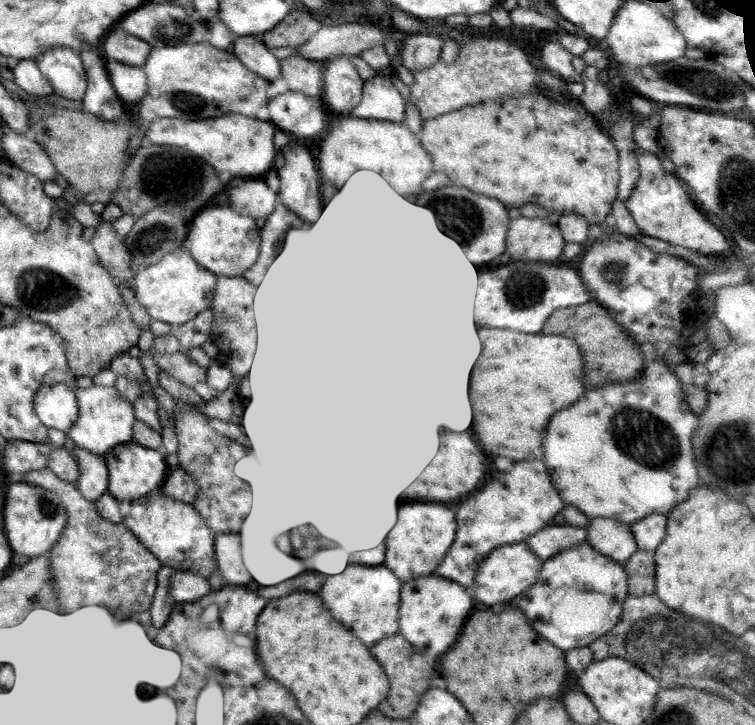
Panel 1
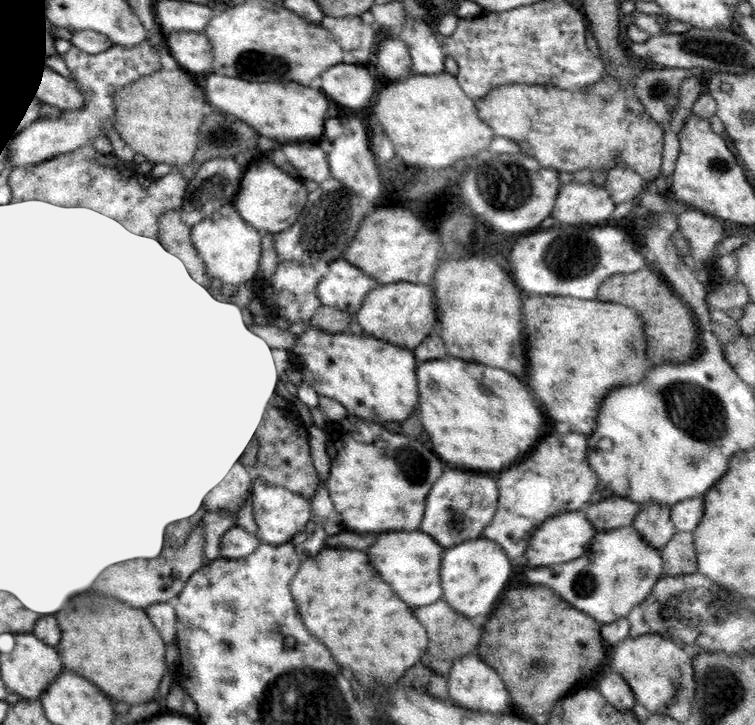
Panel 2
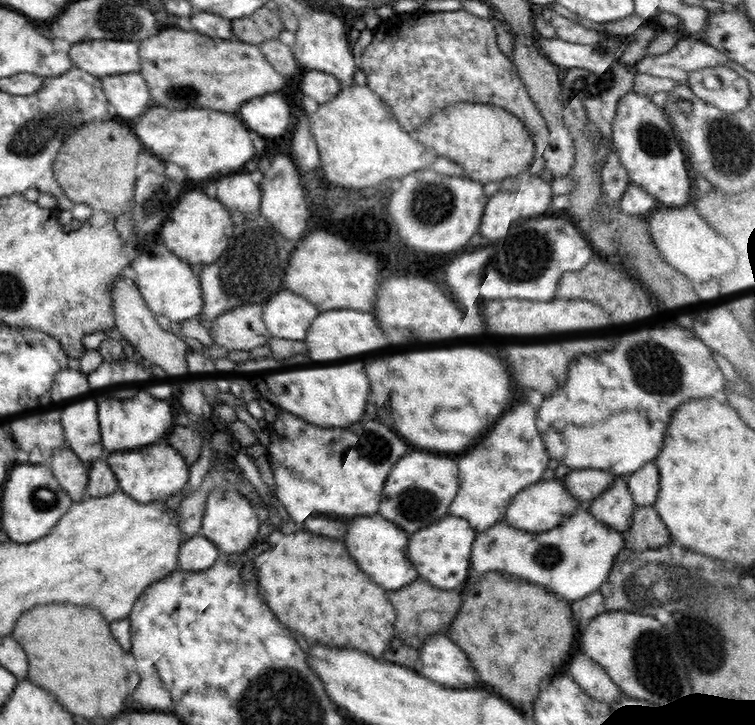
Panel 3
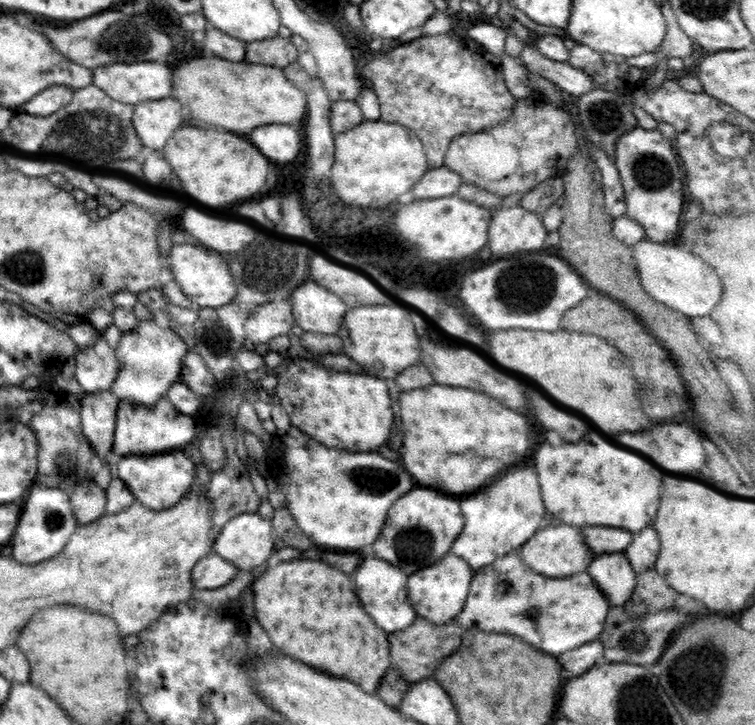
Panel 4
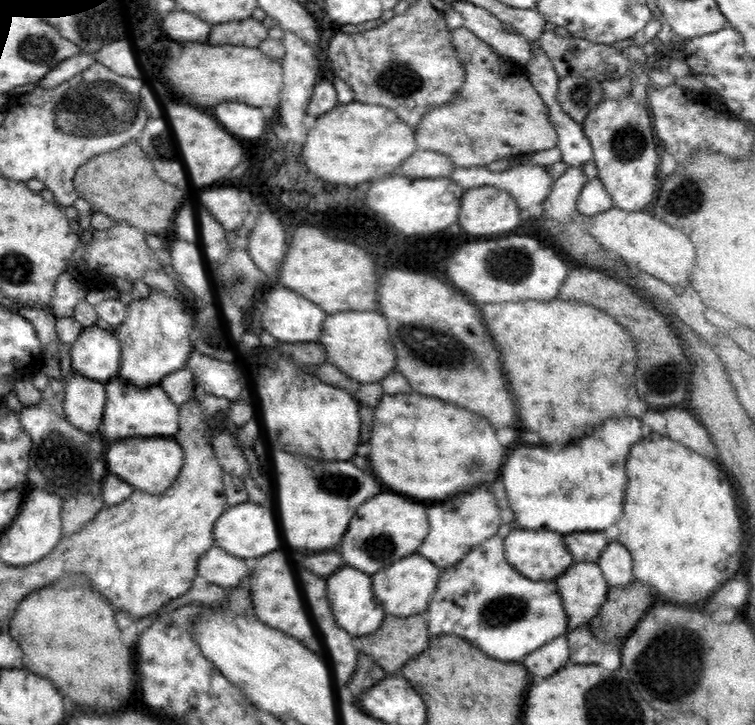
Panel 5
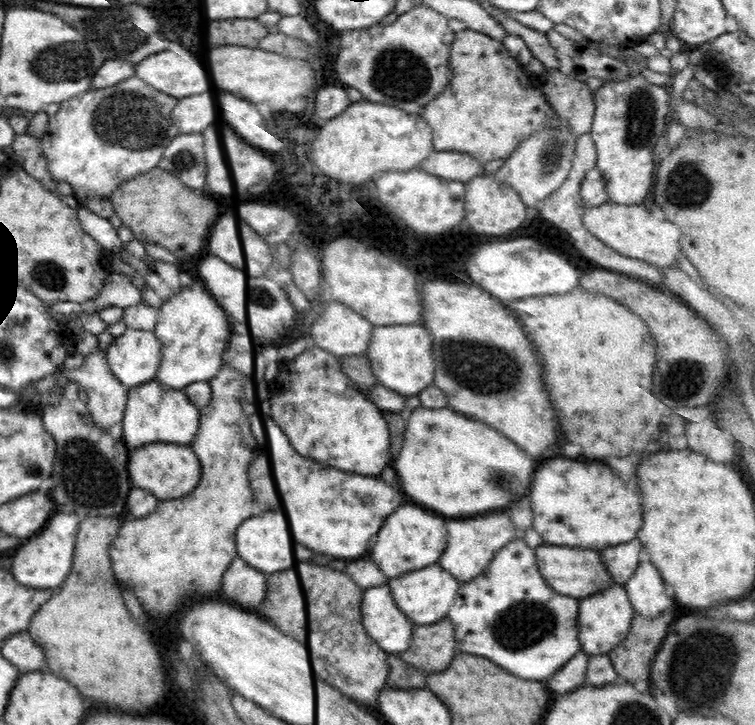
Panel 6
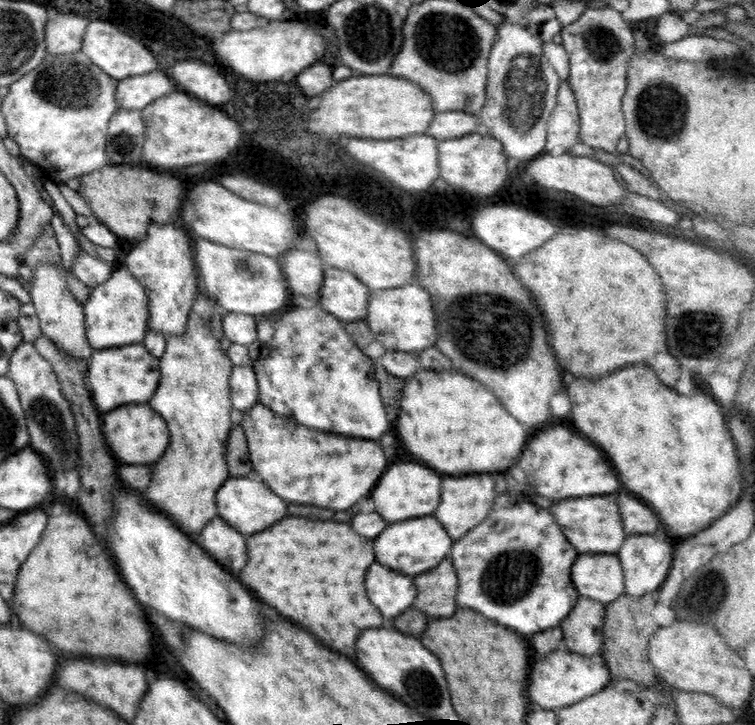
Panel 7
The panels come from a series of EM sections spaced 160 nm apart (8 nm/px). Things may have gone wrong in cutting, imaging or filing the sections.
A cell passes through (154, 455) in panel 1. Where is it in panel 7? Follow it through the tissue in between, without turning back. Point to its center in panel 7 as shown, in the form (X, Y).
(127, 376)

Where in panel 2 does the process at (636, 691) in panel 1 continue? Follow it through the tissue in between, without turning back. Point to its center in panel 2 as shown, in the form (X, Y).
(661, 675)

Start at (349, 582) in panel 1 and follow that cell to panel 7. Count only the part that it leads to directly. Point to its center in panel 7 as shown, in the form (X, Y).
(392, 594)

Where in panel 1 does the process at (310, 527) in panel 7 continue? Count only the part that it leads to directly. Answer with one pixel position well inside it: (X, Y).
(333, 678)

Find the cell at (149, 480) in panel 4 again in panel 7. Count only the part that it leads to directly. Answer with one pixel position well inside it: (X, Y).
(134, 435)

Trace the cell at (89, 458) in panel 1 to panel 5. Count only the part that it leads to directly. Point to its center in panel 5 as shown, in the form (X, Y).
(83, 398)

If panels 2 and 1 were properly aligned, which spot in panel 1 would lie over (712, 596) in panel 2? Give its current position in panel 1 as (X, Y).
(673, 623)

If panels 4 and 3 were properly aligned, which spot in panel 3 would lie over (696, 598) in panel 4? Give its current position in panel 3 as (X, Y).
(697, 544)

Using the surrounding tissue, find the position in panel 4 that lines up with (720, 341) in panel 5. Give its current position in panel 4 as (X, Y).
(737, 361)

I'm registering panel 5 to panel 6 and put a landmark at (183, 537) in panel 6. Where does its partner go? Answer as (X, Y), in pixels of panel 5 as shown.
(164, 520)

